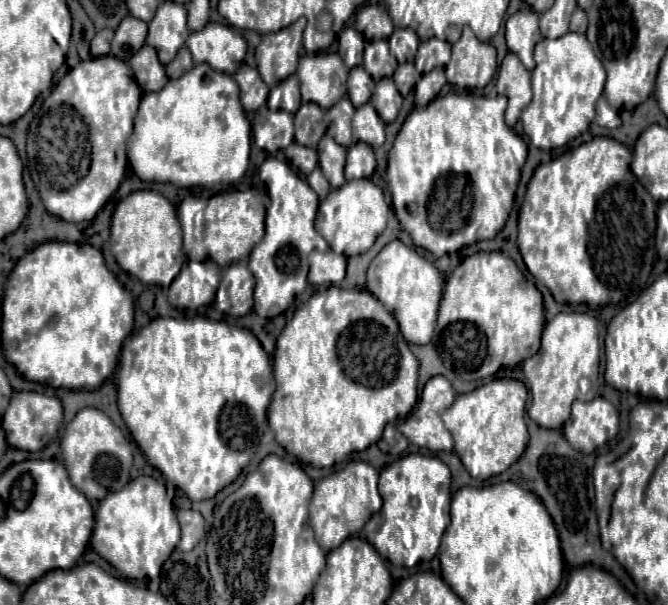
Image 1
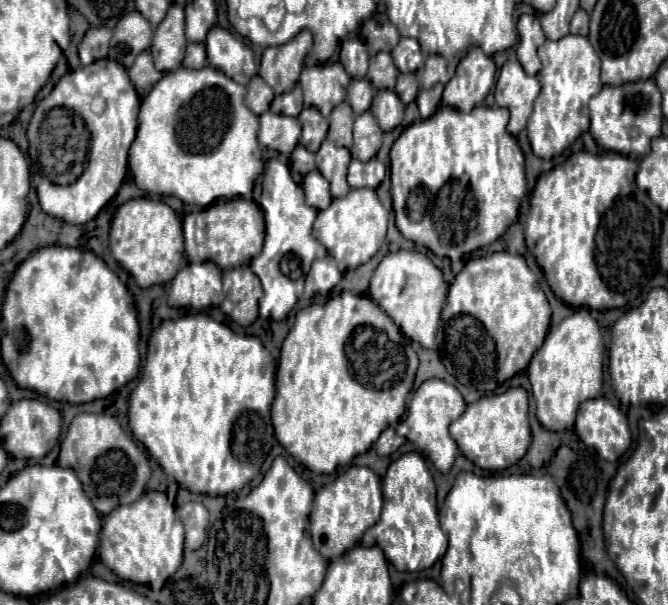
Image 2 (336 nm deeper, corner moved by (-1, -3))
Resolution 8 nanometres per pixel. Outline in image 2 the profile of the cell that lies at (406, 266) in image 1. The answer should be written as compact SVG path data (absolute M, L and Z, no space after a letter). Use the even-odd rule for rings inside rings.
M409 250L389 252L377 266L369 286L371 298L395 320L407 338L419 342L423 348L435 348L435 332L447 290L449 284L443 280L439 268L425 254Z

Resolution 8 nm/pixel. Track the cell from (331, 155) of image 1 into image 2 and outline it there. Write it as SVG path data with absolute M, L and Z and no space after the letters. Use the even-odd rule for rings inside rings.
M323 140L317 152L317 168L331 184L333 198L341 198L349 192L349 184L347 184L349 162L351 162L351 154L347 148L341 148L331 140Z

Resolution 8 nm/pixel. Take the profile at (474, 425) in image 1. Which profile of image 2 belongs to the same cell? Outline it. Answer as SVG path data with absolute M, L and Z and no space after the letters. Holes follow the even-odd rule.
M509 388L503 394L483 396L481 400L469 404L463 416L451 424L449 432L463 456L475 466L489 472L505 470L517 464L531 444L527 408L527 392L523 388Z

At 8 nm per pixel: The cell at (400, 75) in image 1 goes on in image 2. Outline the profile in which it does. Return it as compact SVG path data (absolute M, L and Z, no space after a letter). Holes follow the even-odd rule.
M409 72L409 74L399 74L395 92L399 94L399 98L401 98L403 104L413 102L413 100L417 98L417 92L419 92L419 84L417 84L415 74L411 74L411 72Z

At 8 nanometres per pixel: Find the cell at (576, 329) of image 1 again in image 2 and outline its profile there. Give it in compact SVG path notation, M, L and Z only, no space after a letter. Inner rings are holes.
M587 308L577 310L549 332L543 346L533 354L527 376L535 398L537 420L553 432L571 430L575 412L583 400L599 398L603 388L603 338L599 324Z

